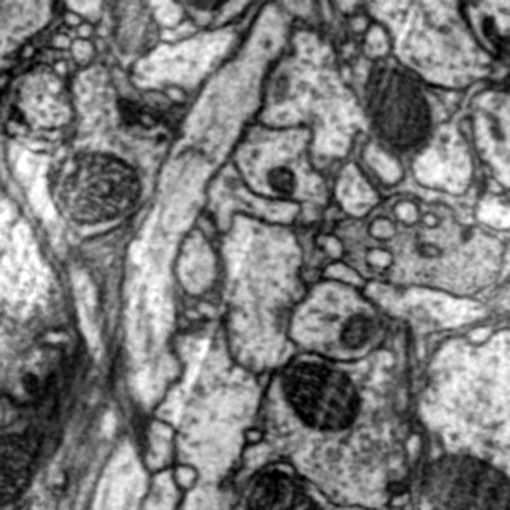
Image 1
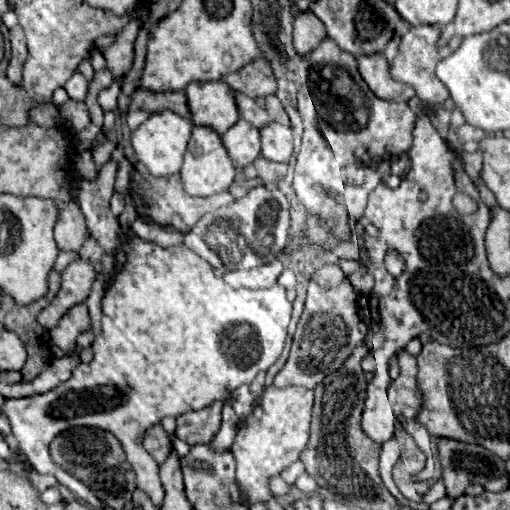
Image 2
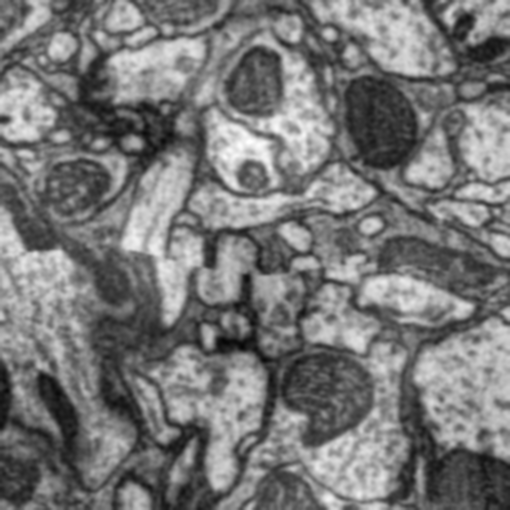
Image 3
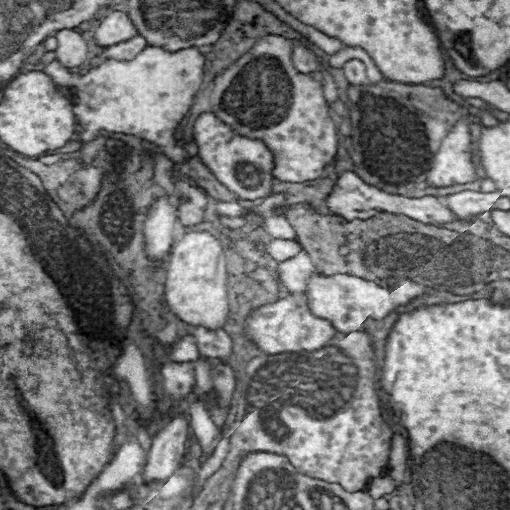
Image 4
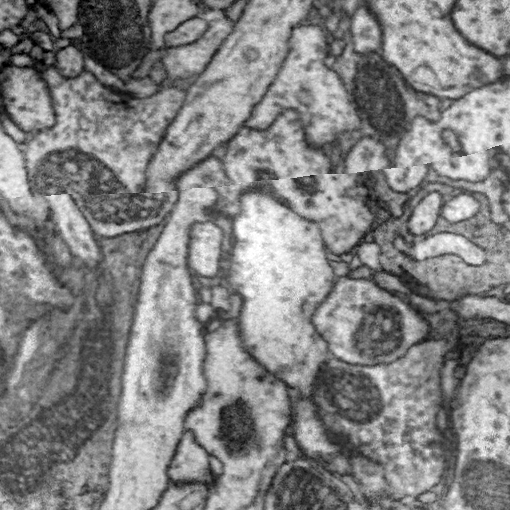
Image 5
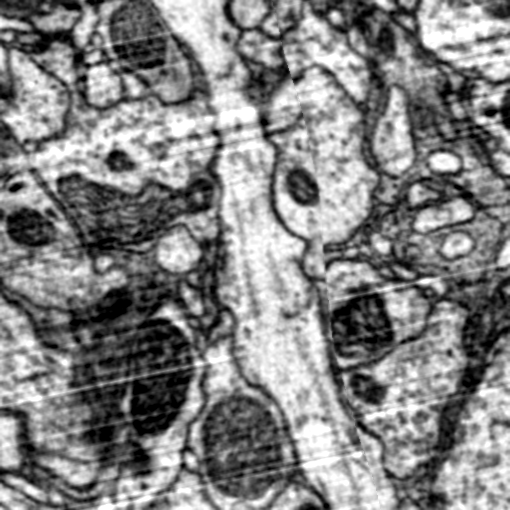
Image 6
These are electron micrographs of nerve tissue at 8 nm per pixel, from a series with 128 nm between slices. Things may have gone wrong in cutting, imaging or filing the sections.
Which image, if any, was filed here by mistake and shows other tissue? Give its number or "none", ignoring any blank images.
2

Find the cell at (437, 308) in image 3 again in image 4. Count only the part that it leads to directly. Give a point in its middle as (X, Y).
(353, 306)

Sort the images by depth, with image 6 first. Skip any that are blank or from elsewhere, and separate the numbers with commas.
6, 5, 1, 3, 4

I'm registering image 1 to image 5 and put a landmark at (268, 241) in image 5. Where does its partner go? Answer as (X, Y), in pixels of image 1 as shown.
(250, 244)

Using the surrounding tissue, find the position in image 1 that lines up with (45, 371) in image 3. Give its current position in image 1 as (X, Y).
(27, 372)

